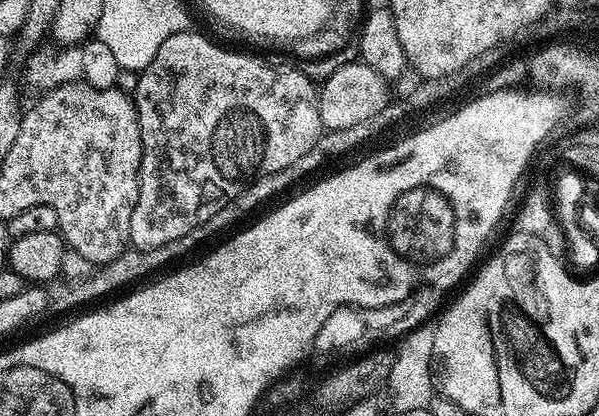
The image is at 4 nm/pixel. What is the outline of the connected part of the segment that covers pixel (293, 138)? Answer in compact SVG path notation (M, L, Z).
M185 29L180 34L169 36L161 48L157 48L157 56L146 68L138 71L139 83L135 86L133 101L135 104L135 116L139 121L139 136L141 144L141 164L139 165L139 195L137 204L133 208L133 216L129 216L129 242L134 249L145 250L158 248L161 244L171 243L179 236L184 236L198 225L204 224L215 212L225 207L225 200L232 200L233 192L237 191L241 180L249 178L254 174L268 172L268 170L281 171L294 164L301 156L309 152L324 133L321 124L321 112L319 111L319 95L316 83L310 82L307 77L298 70L278 70L275 66L270 66L267 62L262 62L259 58L250 58L247 54L238 54L235 50L226 50L223 46L218 46L215 42L210 42L203 34L191 34L190 29Z

